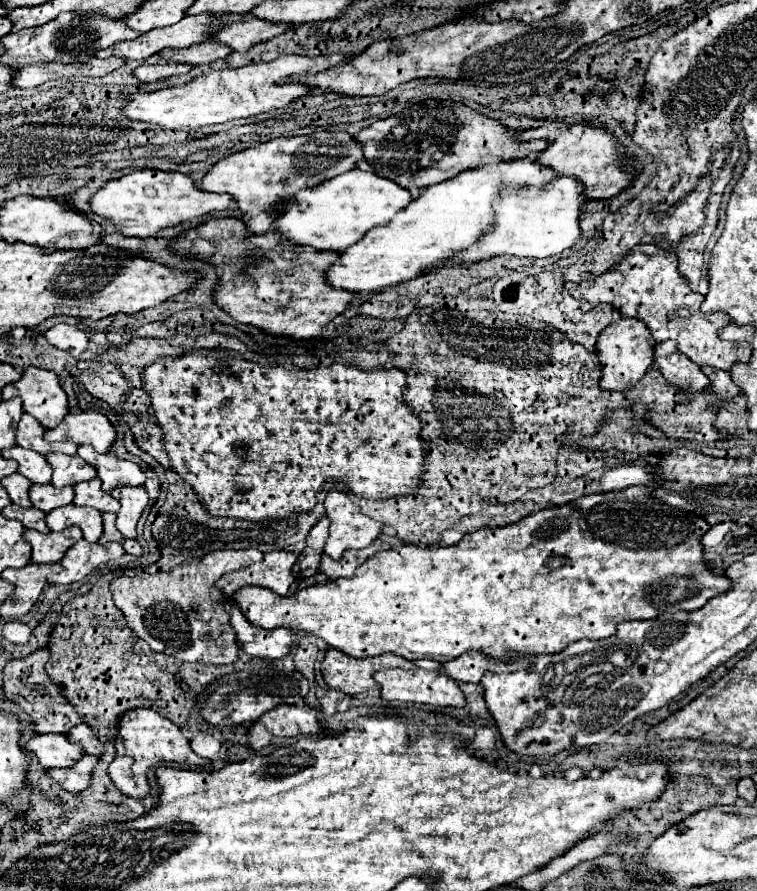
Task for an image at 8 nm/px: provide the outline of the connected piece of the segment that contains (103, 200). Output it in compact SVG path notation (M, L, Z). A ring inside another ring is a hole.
M138 169L120 179L108 181L90 201L92 211L112 219L116 229L124 235L152 237L166 227L180 225L194 217L208 215L212 211L224 211L232 205L228 193L208 193L202 191L188 175L178 171L156 171L156 169Z

